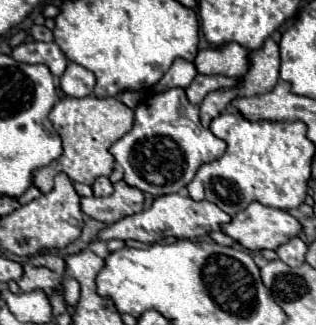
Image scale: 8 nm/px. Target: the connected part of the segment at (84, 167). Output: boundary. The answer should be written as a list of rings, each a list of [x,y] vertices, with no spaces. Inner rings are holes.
[[[95,95],[75,99],[75,97],[63,97],[49,113],[49,121],[53,123],[55,131],[61,135],[63,141],[63,153],[59,159],[51,161],[45,167],[35,169],[33,173],[33,185],[41,193],[49,193],[53,185],[53,177],[57,173],[67,173],[67,177],[75,183],[87,183],[93,185],[93,181],[101,175],[111,175],[113,171],[113,155],[109,153],[109,147],[113,141],[123,137],[133,127],[133,113],[131,109],[121,103],[115,97],[99,99]]]

